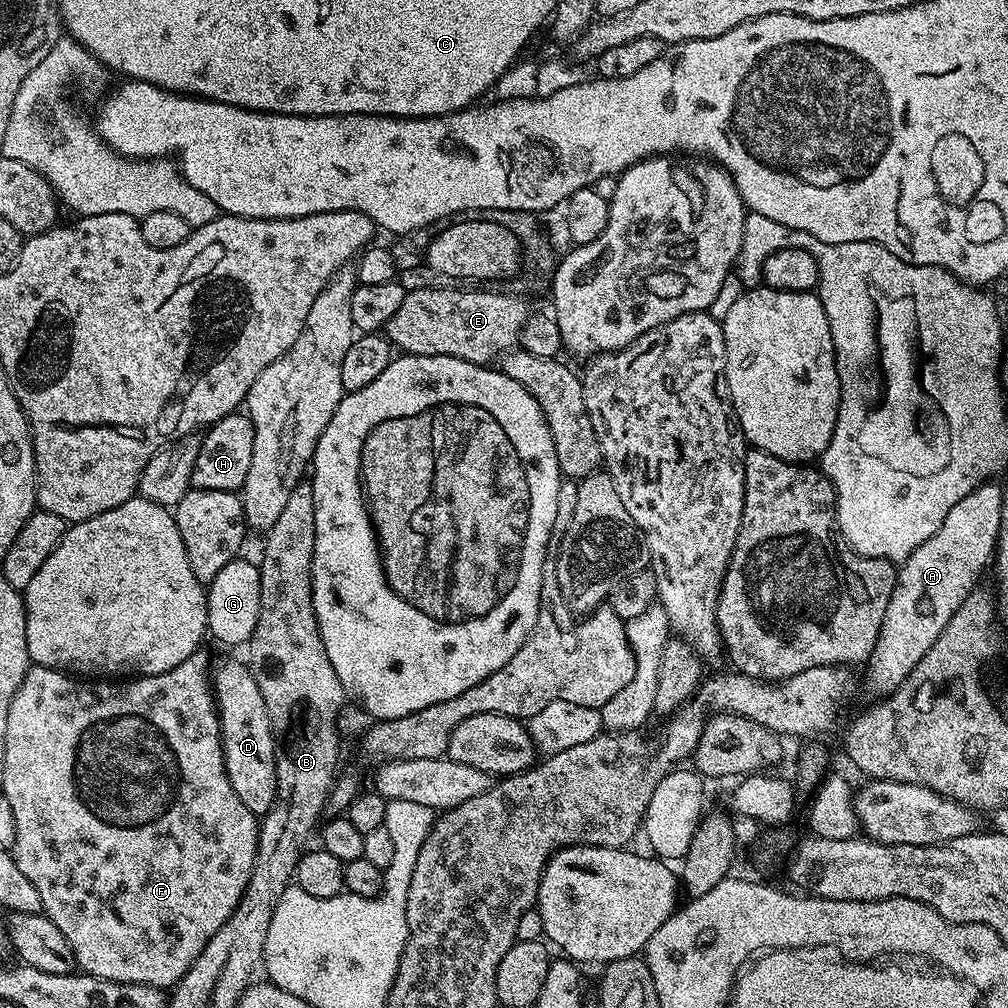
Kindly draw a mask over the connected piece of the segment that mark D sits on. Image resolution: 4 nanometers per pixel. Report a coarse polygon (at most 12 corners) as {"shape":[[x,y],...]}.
{"shape":[[247,663],[210,683],[230,786],[262,818],[276,801],[276,736]]}

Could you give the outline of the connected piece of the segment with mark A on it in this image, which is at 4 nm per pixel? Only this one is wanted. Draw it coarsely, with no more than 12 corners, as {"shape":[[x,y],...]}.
{"shape":[[979,484],[899,565],[864,688],[890,695],[977,591],[1002,498]]}

